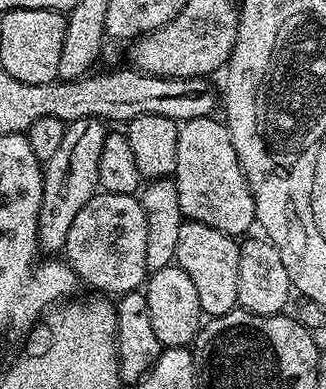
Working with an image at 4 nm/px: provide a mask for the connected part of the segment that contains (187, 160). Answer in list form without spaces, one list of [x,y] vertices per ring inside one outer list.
[[[205,116],[179,123],[176,170],[172,179],[186,220],[195,220],[235,238],[245,237],[250,232],[249,228],[255,227],[250,183],[238,164],[230,131],[221,119]]]

